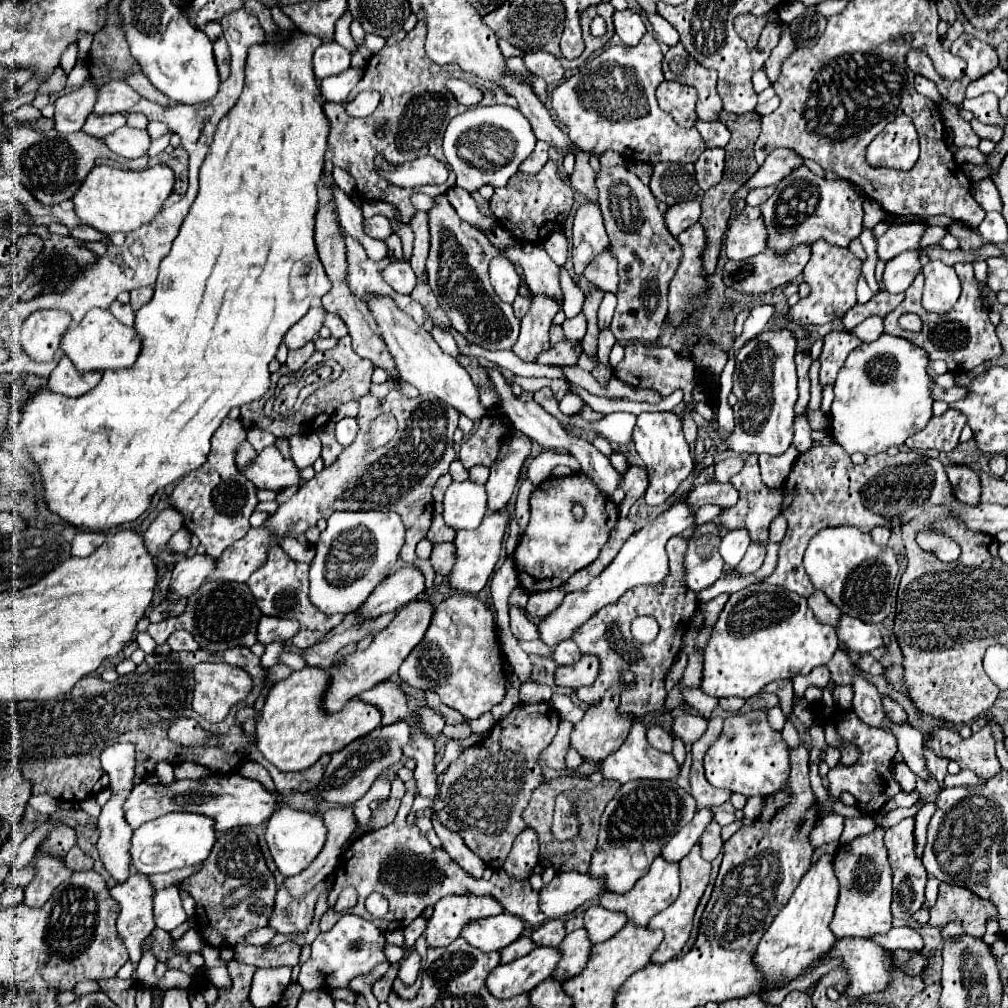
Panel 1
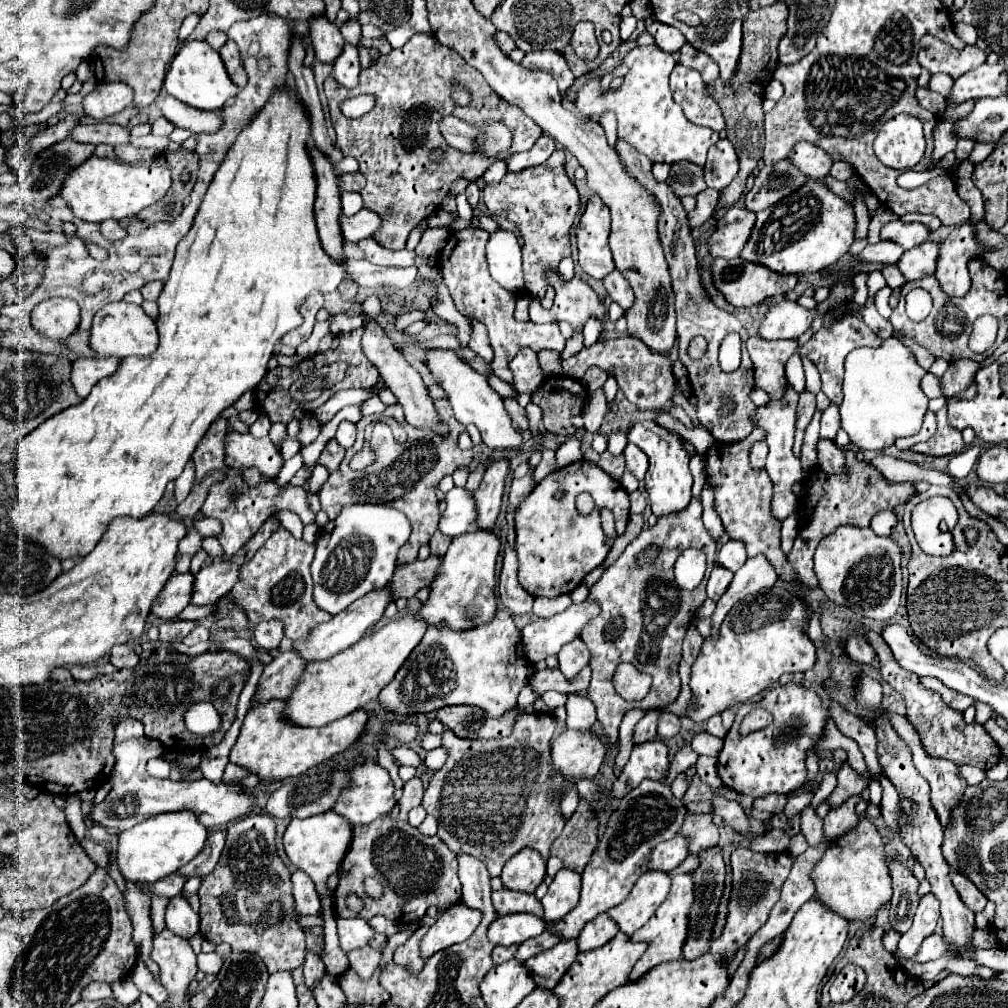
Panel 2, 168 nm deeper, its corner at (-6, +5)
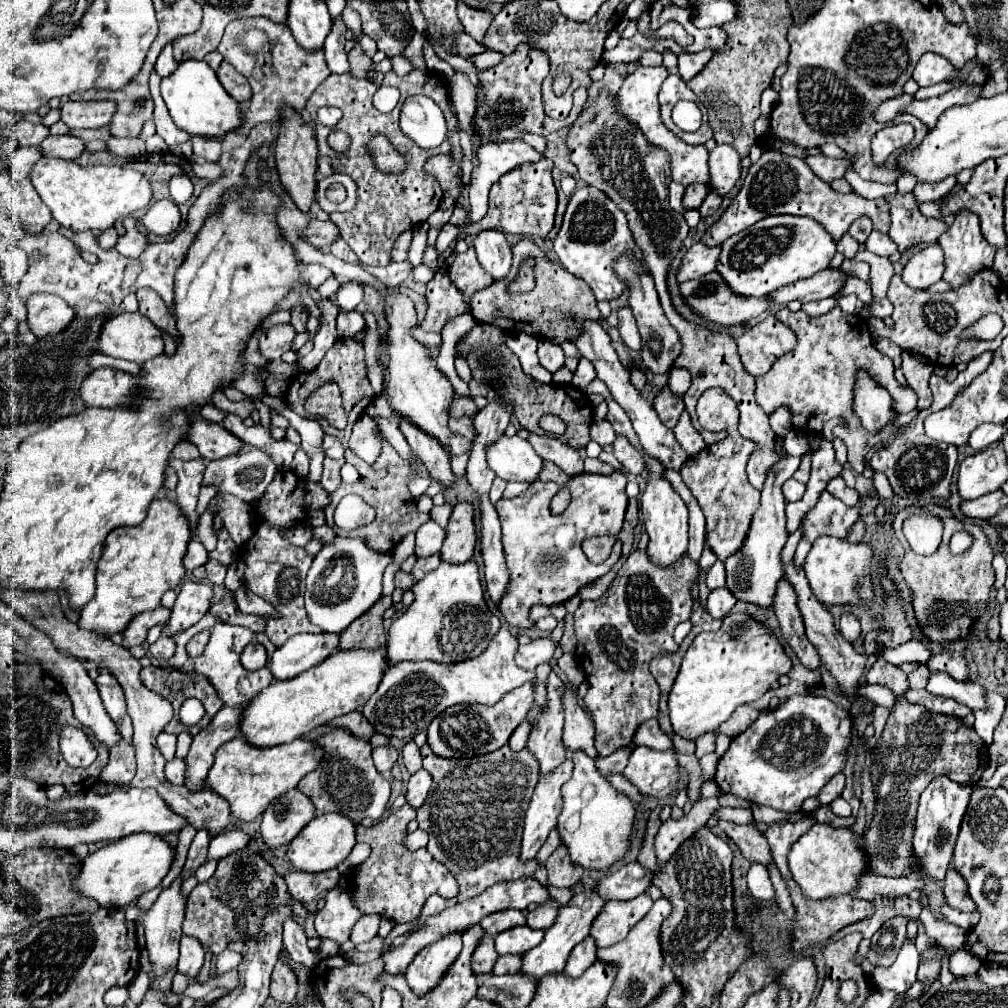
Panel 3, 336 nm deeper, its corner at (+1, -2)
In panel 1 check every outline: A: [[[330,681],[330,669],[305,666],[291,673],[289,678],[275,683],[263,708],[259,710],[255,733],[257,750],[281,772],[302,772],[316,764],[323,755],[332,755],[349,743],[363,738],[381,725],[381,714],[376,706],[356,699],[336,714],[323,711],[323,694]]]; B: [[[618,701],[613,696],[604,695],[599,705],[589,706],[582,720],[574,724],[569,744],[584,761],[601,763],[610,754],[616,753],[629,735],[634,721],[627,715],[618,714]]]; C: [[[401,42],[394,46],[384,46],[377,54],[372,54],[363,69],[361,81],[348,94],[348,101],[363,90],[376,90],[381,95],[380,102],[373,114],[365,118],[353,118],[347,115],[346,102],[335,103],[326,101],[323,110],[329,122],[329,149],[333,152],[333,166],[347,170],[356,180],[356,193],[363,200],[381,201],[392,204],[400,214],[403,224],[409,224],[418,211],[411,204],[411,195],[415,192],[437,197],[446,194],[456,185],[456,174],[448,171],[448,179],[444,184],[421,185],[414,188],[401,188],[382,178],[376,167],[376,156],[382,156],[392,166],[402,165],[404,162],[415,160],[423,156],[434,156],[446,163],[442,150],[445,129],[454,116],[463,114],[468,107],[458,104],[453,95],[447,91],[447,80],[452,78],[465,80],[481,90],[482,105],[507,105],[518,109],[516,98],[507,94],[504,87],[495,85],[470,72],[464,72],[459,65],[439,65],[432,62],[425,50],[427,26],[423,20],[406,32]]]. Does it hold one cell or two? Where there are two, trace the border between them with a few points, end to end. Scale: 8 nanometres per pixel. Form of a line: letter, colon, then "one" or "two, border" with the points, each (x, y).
A: one
B: one
C: one

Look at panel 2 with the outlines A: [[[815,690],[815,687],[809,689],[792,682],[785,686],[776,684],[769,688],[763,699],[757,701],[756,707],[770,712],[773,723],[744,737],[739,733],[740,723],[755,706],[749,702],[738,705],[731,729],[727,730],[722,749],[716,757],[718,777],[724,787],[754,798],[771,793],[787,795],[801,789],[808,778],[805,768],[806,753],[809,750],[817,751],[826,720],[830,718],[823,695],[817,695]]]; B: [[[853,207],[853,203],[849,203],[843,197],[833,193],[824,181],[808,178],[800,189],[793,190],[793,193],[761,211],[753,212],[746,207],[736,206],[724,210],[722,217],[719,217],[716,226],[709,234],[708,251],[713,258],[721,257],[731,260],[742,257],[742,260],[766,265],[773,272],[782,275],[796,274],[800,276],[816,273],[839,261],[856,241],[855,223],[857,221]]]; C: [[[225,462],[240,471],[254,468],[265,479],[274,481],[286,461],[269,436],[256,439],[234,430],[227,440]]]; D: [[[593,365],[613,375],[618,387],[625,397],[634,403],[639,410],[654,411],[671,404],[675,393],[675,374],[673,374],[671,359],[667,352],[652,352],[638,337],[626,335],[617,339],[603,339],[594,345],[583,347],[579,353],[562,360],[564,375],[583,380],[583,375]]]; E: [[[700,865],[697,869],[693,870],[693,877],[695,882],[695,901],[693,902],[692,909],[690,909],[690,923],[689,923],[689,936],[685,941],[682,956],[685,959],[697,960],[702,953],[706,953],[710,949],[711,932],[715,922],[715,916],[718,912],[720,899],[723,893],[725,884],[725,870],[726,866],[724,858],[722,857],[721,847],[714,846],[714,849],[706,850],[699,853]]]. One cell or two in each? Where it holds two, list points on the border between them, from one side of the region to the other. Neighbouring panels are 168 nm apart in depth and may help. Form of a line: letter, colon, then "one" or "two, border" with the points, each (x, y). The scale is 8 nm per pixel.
A: one
B: two, border (757, 212), (750, 236), (740, 250), (740, 256)
C: one
D: one
E: one

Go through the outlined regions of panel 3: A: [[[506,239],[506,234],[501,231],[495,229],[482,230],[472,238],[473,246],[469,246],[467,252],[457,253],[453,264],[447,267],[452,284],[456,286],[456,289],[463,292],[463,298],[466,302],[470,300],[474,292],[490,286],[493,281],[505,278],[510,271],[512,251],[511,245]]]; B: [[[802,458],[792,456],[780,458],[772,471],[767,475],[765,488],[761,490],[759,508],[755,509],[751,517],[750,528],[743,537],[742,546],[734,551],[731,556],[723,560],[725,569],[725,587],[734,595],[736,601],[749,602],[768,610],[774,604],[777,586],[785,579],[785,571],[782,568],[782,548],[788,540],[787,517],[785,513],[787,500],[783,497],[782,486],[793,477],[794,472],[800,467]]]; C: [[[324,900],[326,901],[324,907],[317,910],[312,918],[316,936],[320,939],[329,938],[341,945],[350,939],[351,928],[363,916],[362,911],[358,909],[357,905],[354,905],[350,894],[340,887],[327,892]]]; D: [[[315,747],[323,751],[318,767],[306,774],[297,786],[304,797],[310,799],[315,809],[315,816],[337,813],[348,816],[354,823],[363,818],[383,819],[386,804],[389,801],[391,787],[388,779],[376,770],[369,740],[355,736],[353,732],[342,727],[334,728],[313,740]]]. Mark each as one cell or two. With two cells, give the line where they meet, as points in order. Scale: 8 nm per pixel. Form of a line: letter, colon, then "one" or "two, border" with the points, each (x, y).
A: two, border (473, 246), (477, 262), (493, 280)
B: one
C: one
D: one

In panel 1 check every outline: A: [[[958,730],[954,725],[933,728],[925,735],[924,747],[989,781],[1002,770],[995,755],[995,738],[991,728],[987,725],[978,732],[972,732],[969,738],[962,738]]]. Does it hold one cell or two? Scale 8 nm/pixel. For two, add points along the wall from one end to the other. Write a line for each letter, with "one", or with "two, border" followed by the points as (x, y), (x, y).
A: one

